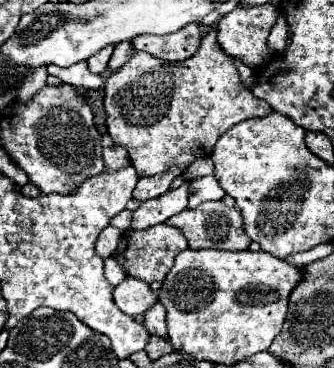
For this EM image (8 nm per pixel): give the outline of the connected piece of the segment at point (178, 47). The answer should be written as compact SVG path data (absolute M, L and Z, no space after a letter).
M188 23L188 27L182 27L172 35L142 35L140 39L132 39L132 47L164 61L184 61L198 51L200 39L200 27L196 23Z

